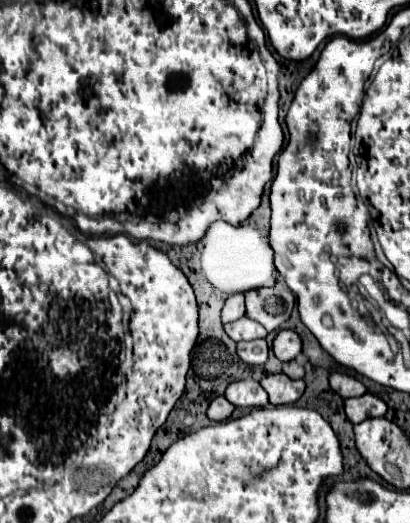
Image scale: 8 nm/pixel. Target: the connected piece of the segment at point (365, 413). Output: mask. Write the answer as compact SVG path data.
M364 394L360 398L348 398L344 402L344 410L348 420L352 420L354 424L364 422L366 418L374 418L374 416L384 416L388 412L388 406L382 398L374 396L374 394Z

